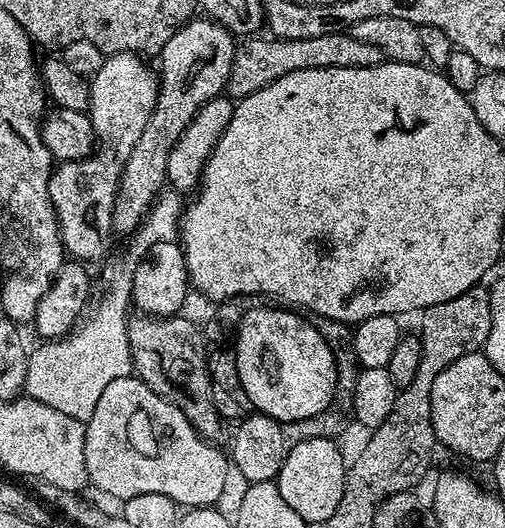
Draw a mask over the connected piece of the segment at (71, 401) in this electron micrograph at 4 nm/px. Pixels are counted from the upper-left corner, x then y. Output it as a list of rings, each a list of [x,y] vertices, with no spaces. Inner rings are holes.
[[[170,187],[164,188],[163,192],[155,198],[154,204],[151,205],[151,210],[147,212],[146,216],[143,217],[143,222],[129,234],[126,238],[127,241],[123,245],[123,254],[116,259],[112,265],[104,264],[100,271],[99,277],[97,273],[97,285],[103,288],[103,298],[99,302],[96,300],[94,302],[93,308],[86,314],[85,320],[76,328],[74,331],[67,334],[66,337],[62,339],[51,339],[46,343],[43,343],[43,346],[40,349],[32,348],[30,350],[29,356],[27,358],[27,370],[25,371],[25,387],[23,388],[23,393],[26,396],[30,397],[32,401],[40,401],[45,403],[45,407],[53,407],[53,411],[61,411],[61,415],[69,415],[73,419],[86,423],[87,420],[93,415],[93,407],[97,407],[97,399],[101,399],[101,394],[105,392],[105,387],[109,387],[109,383],[113,383],[113,379],[121,379],[122,377],[132,376],[133,373],[133,362],[131,359],[131,348],[129,347],[129,335],[127,334],[127,323],[129,320],[129,312],[127,313],[127,308],[130,310],[132,308],[133,302],[130,298],[131,288],[133,287],[133,275],[137,271],[137,267],[146,259],[147,253],[153,248],[157,247],[157,243],[165,243],[166,241],[178,242],[181,237],[181,226],[183,223],[183,210],[185,208],[185,197],[184,194],[177,192],[176,189]]]

